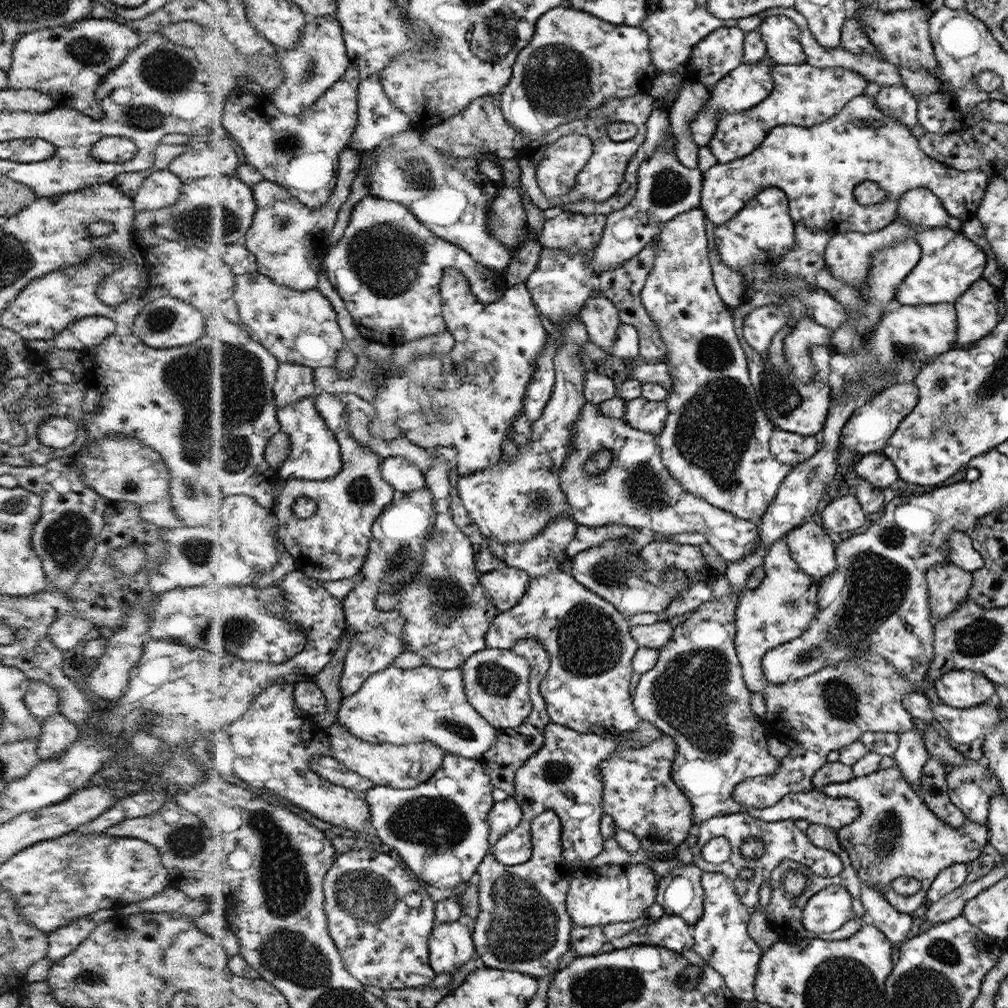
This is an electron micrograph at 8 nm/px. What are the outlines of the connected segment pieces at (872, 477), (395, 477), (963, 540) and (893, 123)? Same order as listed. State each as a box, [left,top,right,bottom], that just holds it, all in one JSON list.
[[851,453,899,489],[383,456,428,494],[948,531,983,572],[700,94,991,235]]

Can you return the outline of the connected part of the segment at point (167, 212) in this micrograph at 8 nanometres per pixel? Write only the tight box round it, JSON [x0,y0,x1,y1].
[132,175,259,249]

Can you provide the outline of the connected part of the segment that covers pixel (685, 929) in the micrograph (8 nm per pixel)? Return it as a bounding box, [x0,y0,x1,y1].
[608,915,694,951]

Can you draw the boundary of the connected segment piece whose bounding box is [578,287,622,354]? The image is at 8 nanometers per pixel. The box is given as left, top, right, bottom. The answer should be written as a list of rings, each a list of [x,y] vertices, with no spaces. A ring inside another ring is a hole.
[[[597,287],[595,298],[587,301],[578,318],[587,326],[590,342],[610,354],[614,347],[616,333],[622,323],[619,320],[619,309],[612,300],[609,300]]]

